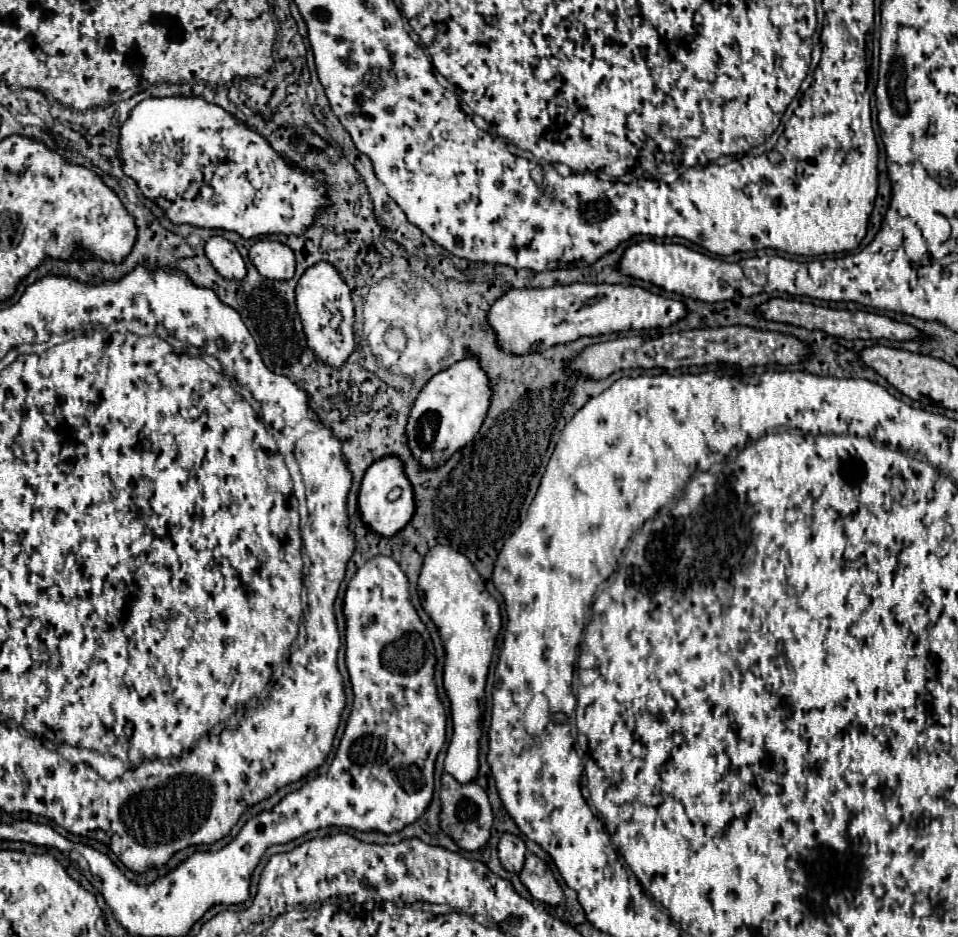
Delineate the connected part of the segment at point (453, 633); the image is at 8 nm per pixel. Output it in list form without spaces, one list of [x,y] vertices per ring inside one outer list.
[[[435,546],[425,556],[419,590],[423,592],[423,608],[437,624],[445,646],[445,690],[451,700],[453,738],[445,756],[445,772],[461,784],[475,780],[479,772],[479,738],[481,738],[481,708],[479,700],[485,696],[487,670],[495,650],[495,638],[501,630],[501,610],[497,600],[487,592],[483,578],[477,574],[465,554],[451,546]]]

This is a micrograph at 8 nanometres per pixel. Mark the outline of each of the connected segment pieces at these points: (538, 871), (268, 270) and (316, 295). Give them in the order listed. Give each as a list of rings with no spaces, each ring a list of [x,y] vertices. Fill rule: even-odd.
[[[535,854],[527,856],[519,878],[535,900],[545,902],[549,906],[557,906],[563,900],[563,890],[561,890],[557,878],[553,876],[551,868]]]
[[[259,240],[251,246],[249,258],[261,276],[289,280],[295,272],[295,254],[289,246],[275,240]]]
[[[317,262],[309,270],[305,270],[305,274],[297,282],[297,310],[303,322],[309,348],[325,364],[333,366],[335,370],[341,368],[355,348],[355,312],[351,302],[351,290],[349,286],[345,286],[345,280],[341,278],[341,274],[337,274],[337,268],[333,264]]]

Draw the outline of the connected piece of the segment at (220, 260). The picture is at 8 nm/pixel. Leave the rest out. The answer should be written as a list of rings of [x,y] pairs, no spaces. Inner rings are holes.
[[[213,236],[211,240],[207,240],[205,244],[205,254],[211,260],[211,264],[215,266],[215,270],[223,276],[223,278],[235,278],[241,280],[247,274],[247,266],[245,260],[241,258],[239,250],[235,248],[233,242],[229,242],[223,236]]]

